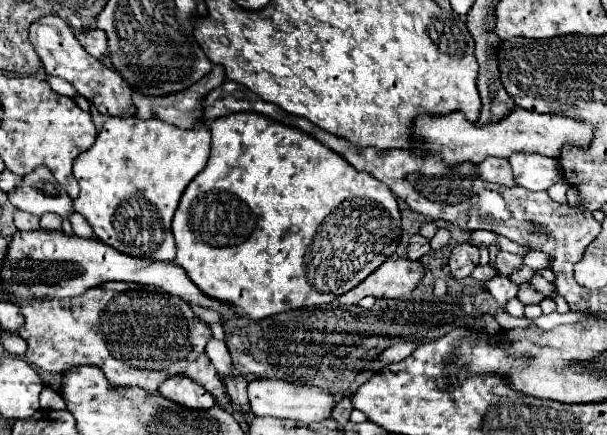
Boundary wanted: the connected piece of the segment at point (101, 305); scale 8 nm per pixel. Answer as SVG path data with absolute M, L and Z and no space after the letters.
M107 284L107 288L97 286L77 298L27 300L21 302L21 312L25 324L19 328L19 334L27 342L25 358L45 372L65 374L69 368L89 364L101 368L113 388L139 386L145 392L157 392L159 384L169 376L181 374L205 386L217 406L237 412L215 366L205 354L205 322L195 320L197 316L191 306L181 298L157 292L153 300L117 300L117 290L109 290Z

